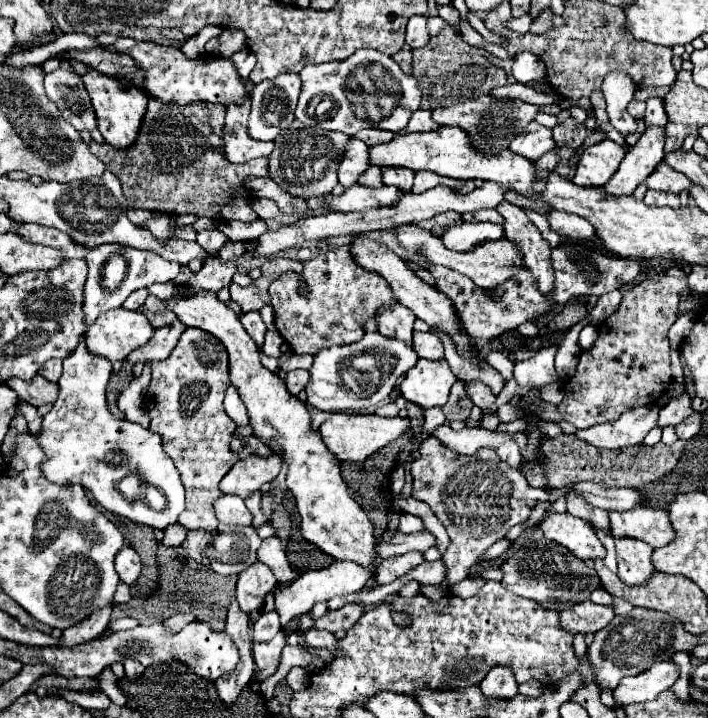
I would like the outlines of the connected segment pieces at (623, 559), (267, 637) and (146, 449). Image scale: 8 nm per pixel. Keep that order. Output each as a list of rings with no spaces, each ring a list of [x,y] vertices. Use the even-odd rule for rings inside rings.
[[[615,539],[617,575],[627,585],[641,585],[653,573],[653,549],[641,539]]]
[[[275,611],[263,613],[253,625],[253,641],[271,641],[281,631],[279,615]]]
[[[81,335],[77,349],[69,357],[63,359],[63,375],[59,379],[59,387],[61,387],[59,399],[55,401],[53,409],[43,417],[41,431],[37,435],[33,435],[45,453],[45,461],[41,463],[41,471],[51,483],[85,487],[87,491],[93,493],[93,499],[97,501],[97,505],[101,505],[103,509],[107,509],[111,513],[127,517],[135,523],[145,523],[153,529],[165,529],[167,525],[177,523],[179,513],[185,509],[185,489],[181,485],[179,471],[175,469],[169,455],[165,455],[161,437],[157,433],[143,429],[141,425],[131,423],[127,419],[117,419],[111,415],[111,411],[107,409],[107,401],[105,401],[105,387],[109,383],[109,375],[111,375],[109,359],[101,359],[99,355],[89,355],[89,351],[85,347],[85,335]],[[131,473],[139,473],[149,485],[155,485],[165,493],[167,507],[163,511],[151,509],[145,501],[127,501],[117,491],[119,479],[123,479]]]

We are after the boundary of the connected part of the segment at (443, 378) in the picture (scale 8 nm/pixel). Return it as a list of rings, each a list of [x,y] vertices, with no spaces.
[[[419,359],[417,365],[407,371],[407,377],[401,383],[401,395],[407,401],[421,405],[423,409],[433,405],[445,405],[455,381],[457,377],[453,375],[445,359]]]

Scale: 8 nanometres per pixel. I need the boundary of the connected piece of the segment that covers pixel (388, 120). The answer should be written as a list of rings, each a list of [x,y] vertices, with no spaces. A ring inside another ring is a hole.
[[[359,49],[343,61],[309,65],[299,75],[303,89],[295,109],[295,119],[305,123],[305,127],[341,131],[345,135],[355,135],[369,127],[399,133],[407,127],[423,99],[419,81],[413,75],[403,73],[391,57],[375,49]]]

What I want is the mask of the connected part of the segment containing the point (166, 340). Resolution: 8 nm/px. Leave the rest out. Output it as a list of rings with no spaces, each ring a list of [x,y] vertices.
[[[175,319],[171,325],[157,329],[155,335],[153,335],[153,339],[151,339],[145,347],[133,351],[127,361],[129,361],[131,365],[137,365],[137,363],[159,361],[161,357],[165,359],[165,357],[171,353],[171,349],[177,345],[179,335],[181,335],[185,329],[187,329],[187,327],[185,327],[181,321]]]

